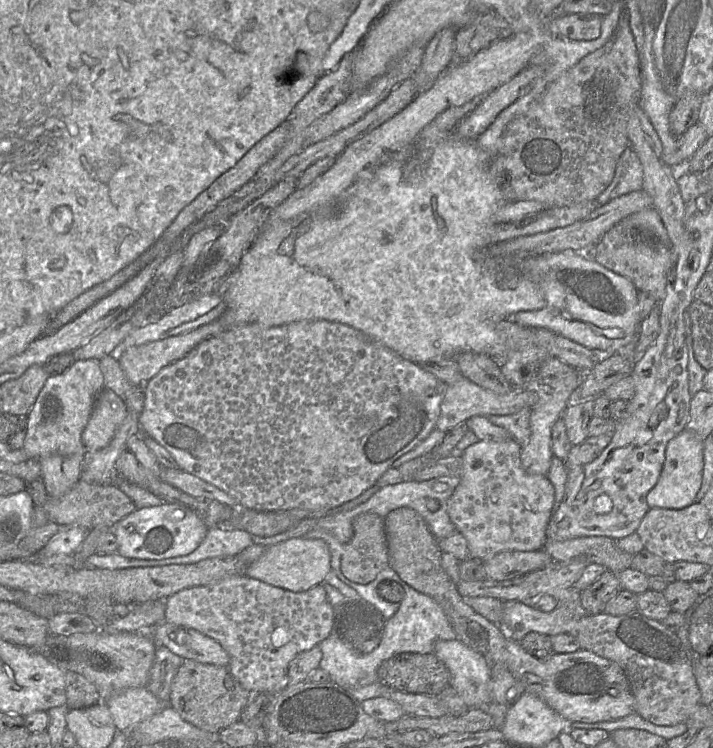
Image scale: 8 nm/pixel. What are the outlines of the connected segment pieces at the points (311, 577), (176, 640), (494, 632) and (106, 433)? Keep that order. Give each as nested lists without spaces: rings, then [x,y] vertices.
[[[291,538],[266,546],[264,552],[245,569],[243,575],[293,592],[304,592],[321,585],[331,571],[329,547],[321,539]]]
[[[165,621],[152,628],[153,640],[184,659],[228,667],[230,656],[219,642],[195,630]]]
[[[397,508],[384,521],[389,566],[409,586],[430,596],[446,614],[457,639],[484,656],[491,666],[504,664],[525,685],[526,692],[542,699],[567,723],[617,720],[635,712],[630,683],[617,663],[581,648],[568,653],[553,652],[546,658],[529,654],[506,630],[464,602],[441,565],[438,540],[415,510]]]
[[[104,388],[98,395],[90,418],[83,430],[86,450],[105,448],[125,419],[128,408],[112,390]]]

